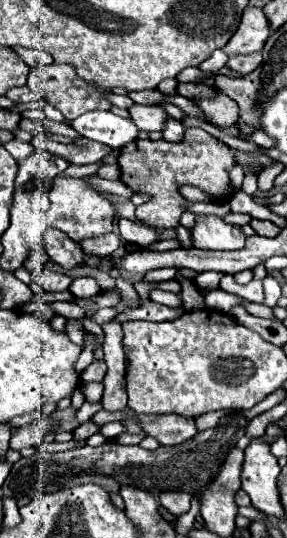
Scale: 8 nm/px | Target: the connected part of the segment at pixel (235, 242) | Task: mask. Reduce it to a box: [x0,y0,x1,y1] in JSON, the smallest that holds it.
[192,216,246,250]

